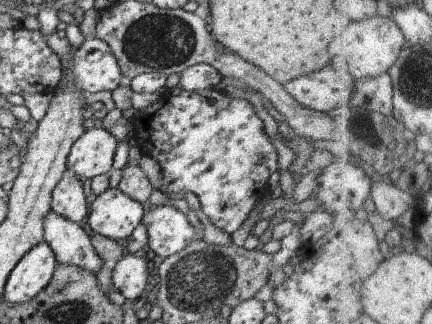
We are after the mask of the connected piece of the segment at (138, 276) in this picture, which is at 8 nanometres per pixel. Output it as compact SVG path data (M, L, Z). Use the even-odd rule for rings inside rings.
M125 253L112 270L112 285L126 299L142 298L148 281L147 261L138 255Z

